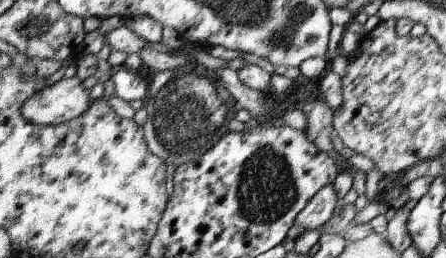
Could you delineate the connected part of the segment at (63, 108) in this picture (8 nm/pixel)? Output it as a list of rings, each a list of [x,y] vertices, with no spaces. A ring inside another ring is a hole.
[[[74,75],[72,79],[60,79],[54,85],[40,89],[34,97],[24,101],[20,117],[24,117],[26,123],[40,127],[56,127],[76,119],[88,111],[88,105],[92,103],[88,99],[90,91],[82,89],[80,83],[82,81]]]

